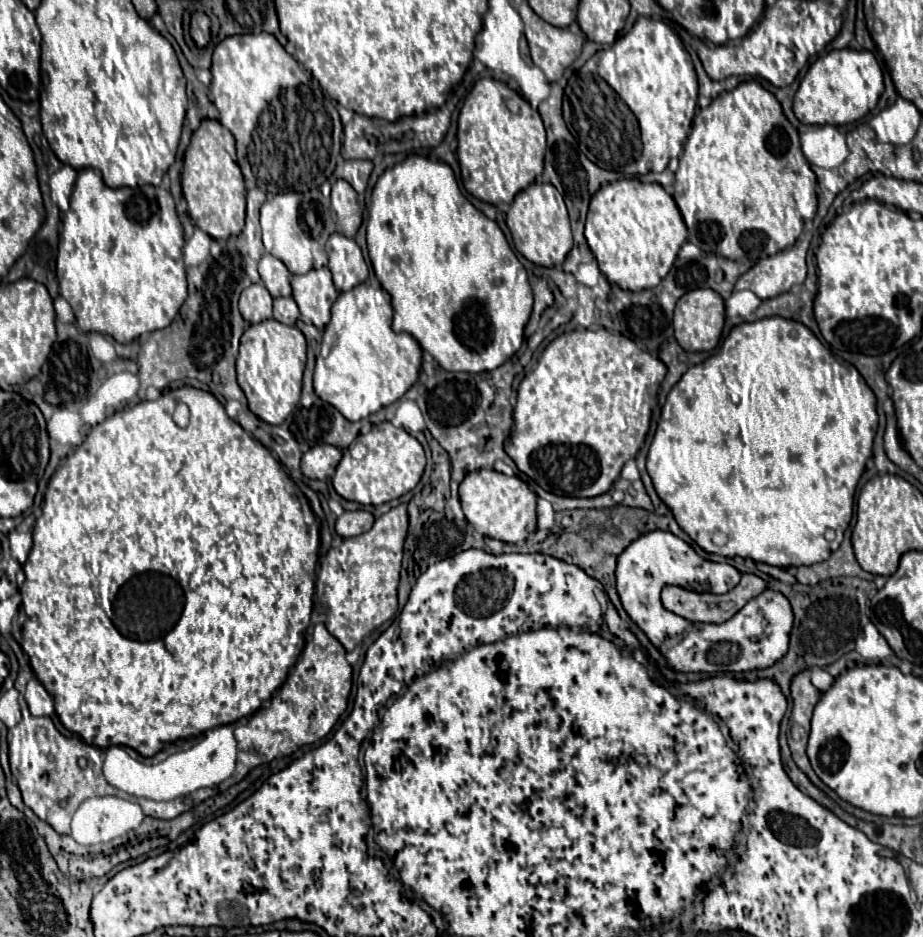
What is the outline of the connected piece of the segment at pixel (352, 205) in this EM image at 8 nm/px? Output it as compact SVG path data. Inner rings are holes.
M337 180L330 194L331 208L337 216L337 232L353 238L362 224L363 208L357 200L357 192L345 180Z

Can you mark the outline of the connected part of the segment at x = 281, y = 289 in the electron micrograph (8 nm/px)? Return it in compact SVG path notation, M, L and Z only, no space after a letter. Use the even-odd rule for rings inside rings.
M263 254L261 262L259 262L259 274L261 274L265 288L269 290L269 294L273 298L291 296L291 284L289 284L291 272L279 258L275 258L271 254Z

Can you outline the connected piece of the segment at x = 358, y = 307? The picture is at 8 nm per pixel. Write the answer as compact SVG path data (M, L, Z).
M359 284L347 292L341 292L331 308L331 322L325 326L321 352L315 364L315 392L321 400L333 404L349 422L359 422L379 408L393 404L411 388L419 376L421 348L413 336L395 334L391 330L391 318L391 296L383 288L371 288L367 284Z

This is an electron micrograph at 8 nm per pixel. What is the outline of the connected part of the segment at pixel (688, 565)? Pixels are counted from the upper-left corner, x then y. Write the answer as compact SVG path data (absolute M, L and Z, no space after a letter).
M651 530L633 540L617 558L615 580L615 588L625 612L647 634L651 644L661 650L667 666L675 672L763 670L787 654L793 610L789 600L771 588L765 588L759 596L751 598L733 618L723 624L689 622L663 608L659 594L665 584L675 584L695 592L725 594L741 580L741 572L737 568L723 562L703 560L689 542L671 532Z

